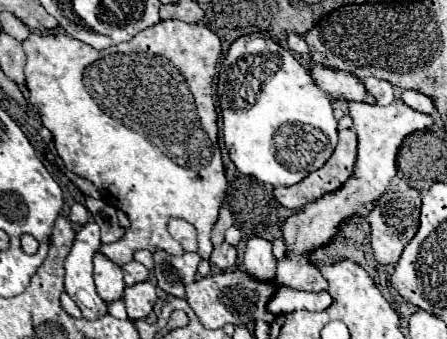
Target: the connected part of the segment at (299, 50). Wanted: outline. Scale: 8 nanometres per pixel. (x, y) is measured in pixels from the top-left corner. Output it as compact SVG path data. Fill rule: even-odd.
M290 34L290 36L288 36L288 48L290 48L292 52L296 52L296 54L308 54L308 44L306 44L304 38L298 36L298 34Z

